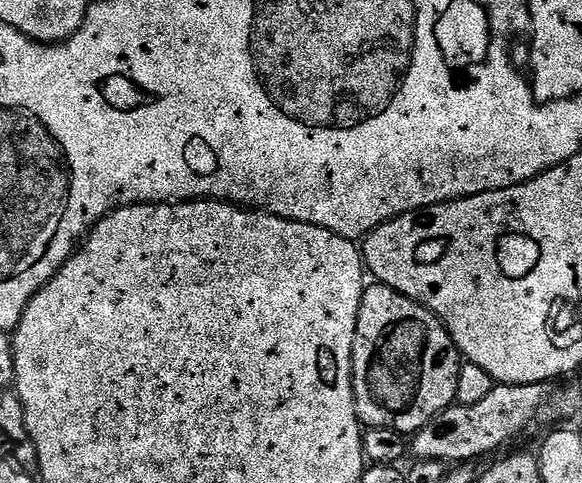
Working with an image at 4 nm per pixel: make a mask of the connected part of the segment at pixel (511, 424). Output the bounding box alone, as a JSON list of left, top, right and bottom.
[410,384,549,464]

